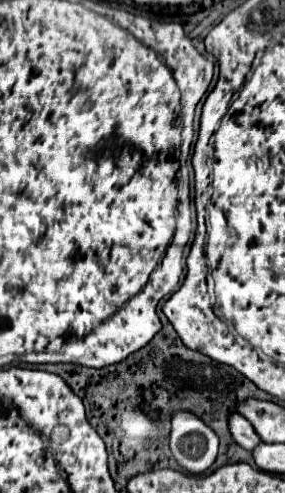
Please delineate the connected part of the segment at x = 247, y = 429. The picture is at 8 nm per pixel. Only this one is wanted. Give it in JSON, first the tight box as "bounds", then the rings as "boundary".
{"bounds":[229,413,261,451],"boundary":[[[233,413],[231,419],[229,419],[229,429],[231,429],[231,435],[233,439],[245,447],[247,451],[253,451],[259,443],[261,443],[261,437],[255,433],[253,425],[239,413]]]}

